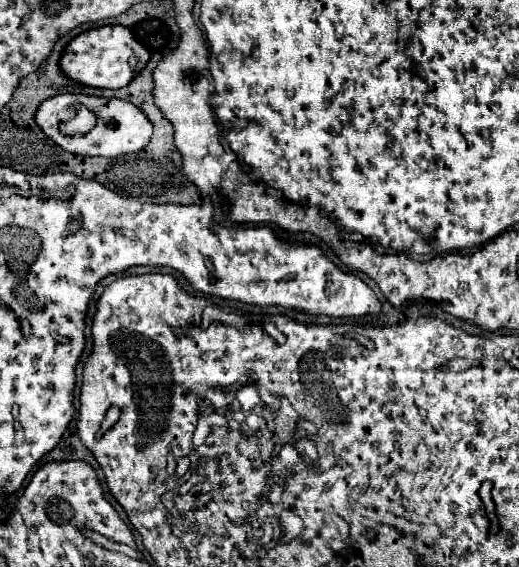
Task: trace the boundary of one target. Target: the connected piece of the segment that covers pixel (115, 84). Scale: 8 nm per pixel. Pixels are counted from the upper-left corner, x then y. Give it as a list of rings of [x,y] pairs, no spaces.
[[[119,24],[101,26],[101,28],[91,28],[71,40],[71,44],[65,48],[61,56],[61,68],[69,78],[85,86],[123,88],[137,74],[137,70],[131,70],[131,64],[129,64],[131,56],[139,60],[137,70],[143,70],[151,58],[151,52],[131,34],[131,30],[127,30],[127,26],[119,26]]]

